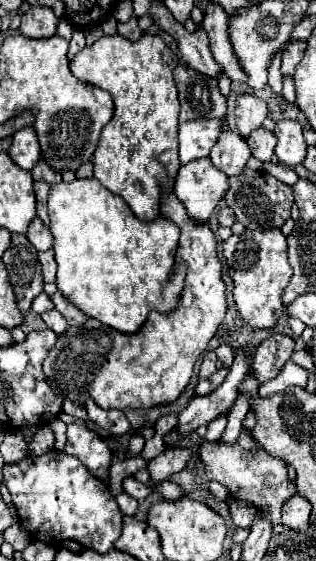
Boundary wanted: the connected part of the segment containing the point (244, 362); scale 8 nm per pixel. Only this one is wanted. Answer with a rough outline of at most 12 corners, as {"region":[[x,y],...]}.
{"region":[[239,348],[225,382],[177,416],[181,436],[209,424],[239,396],[251,350]]}

